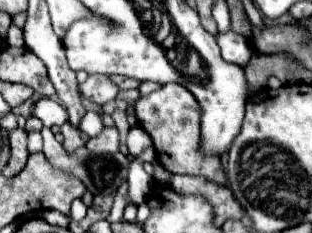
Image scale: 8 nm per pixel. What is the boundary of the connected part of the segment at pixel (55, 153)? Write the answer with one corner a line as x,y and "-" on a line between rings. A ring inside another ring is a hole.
42,128
42,138
44,138
42,152
44,152
46,160
54,168
58,168
60,172
78,178
92,194
114,194
118,190
118,186
128,178
130,158
126,158
120,152
116,152
112,156
96,156
96,154
90,154
86,148
78,148
74,152
66,152
64,146
60,142
56,142
56,138
54,138
54,134
52,134
50,128

